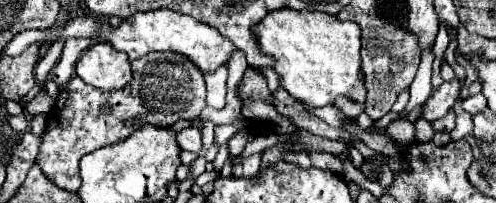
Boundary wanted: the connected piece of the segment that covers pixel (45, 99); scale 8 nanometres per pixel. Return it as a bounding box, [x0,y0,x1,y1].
[25,92,53,115]

